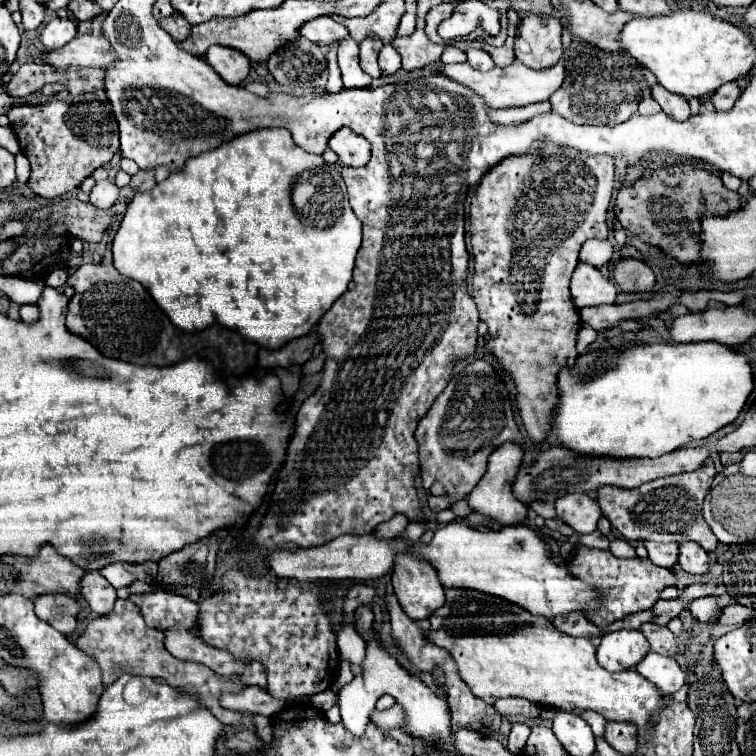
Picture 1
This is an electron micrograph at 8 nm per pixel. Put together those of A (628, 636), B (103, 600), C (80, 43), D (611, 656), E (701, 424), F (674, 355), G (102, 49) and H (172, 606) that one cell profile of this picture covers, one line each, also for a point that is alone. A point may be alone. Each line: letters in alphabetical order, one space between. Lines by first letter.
A D
B
C G
E F
H

